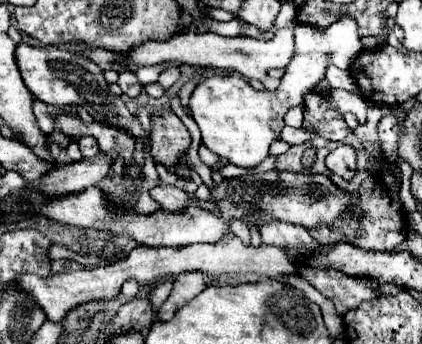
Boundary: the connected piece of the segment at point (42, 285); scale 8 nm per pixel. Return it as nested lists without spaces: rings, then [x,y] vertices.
[[[228,232],[220,242],[214,244],[194,244],[194,246],[162,246],[162,248],[152,248],[152,246],[136,246],[126,258],[118,262],[110,262],[106,266],[98,266],[92,270],[68,270],[60,274],[52,274],[50,278],[40,278],[34,274],[24,274],[20,276],[18,284],[22,290],[26,290],[46,312],[48,320],[52,322],[62,322],[66,314],[92,300],[114,300],[120,294],[120,288],[126,280],[136,280],[140,286],[152,286],[164,278],[174,278],[184,272],[204,272],[212,282],[208,286],[238,286],[238,284],[252,284],[252,282],[262,282],[266,278],[284,282],[284,276],[298,274],[296,272],[296,260],[290,258],[288,248],[280,246],[252,246],[244,244],[240,238],[236,238],[232,232]]]

